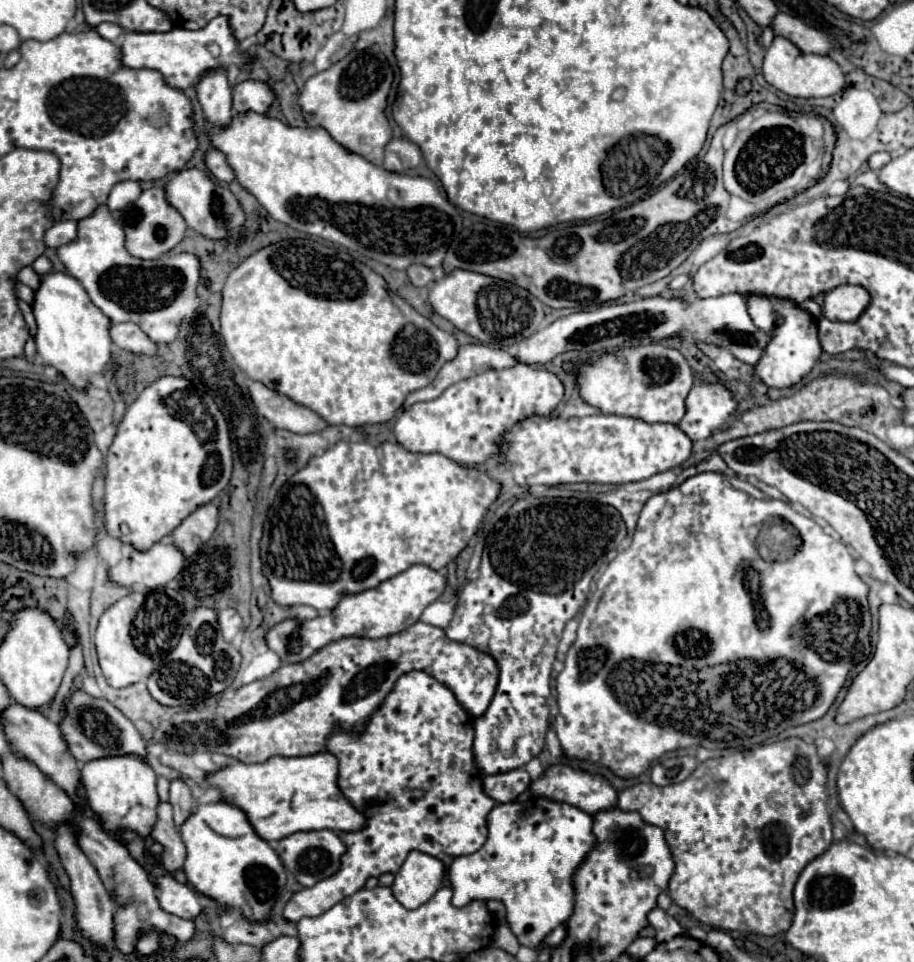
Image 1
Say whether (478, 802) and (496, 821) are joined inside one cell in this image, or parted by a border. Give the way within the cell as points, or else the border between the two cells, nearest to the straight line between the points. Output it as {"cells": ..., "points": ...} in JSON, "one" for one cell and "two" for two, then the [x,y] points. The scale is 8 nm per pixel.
{"cells":"two","points":[[451,859],[471,855],[481,849],[481,846],[486,842],[488,834],[486,819],[488,813],[496,806],[496,803]]}

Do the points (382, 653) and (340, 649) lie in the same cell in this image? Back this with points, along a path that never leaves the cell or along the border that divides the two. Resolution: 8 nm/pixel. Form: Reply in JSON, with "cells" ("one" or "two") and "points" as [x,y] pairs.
{"cells":"one","points":[[360,647]]}

